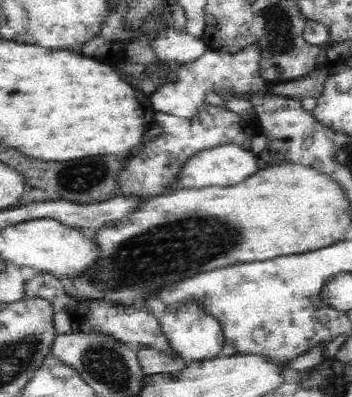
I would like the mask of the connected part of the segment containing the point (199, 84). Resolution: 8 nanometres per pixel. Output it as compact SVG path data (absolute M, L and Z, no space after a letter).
M246 47L238 54L224 54L207 49L197 59L185 62L176 68L176 82L165 83L158 87L152 96L154 110L165 112L179 117L191 117L195 115L197 108L206 102L206 94L210 91L219 93L227 91L240 97L254 91L269 91L271 84L260 78L259 52L256 47Z

